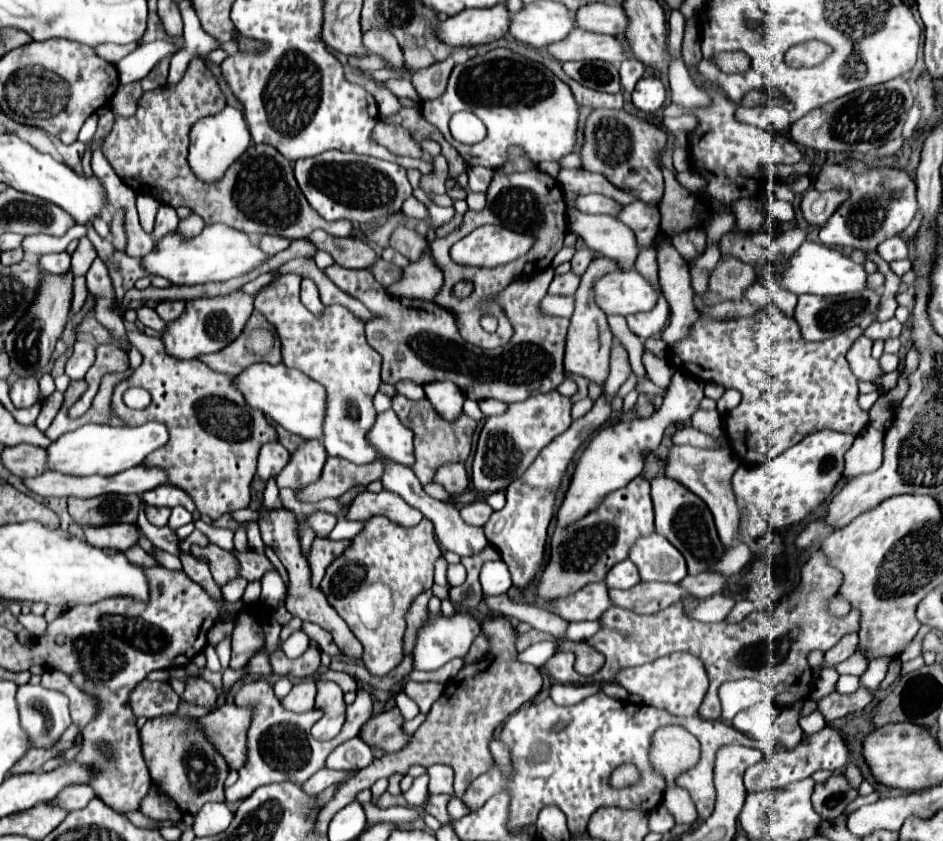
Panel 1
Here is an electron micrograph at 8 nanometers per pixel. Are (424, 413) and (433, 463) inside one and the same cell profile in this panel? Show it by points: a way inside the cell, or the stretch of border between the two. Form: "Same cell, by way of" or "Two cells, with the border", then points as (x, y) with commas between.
Same cell, by way of (430, 433)

